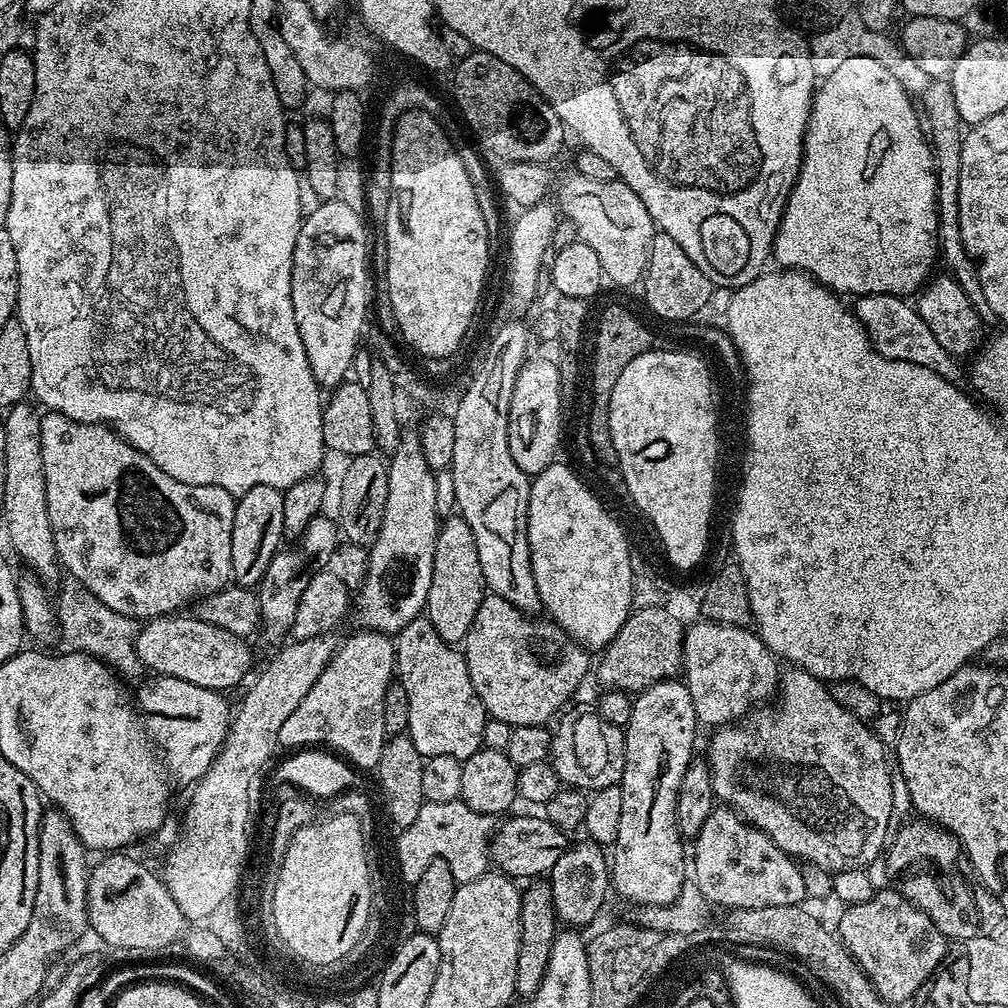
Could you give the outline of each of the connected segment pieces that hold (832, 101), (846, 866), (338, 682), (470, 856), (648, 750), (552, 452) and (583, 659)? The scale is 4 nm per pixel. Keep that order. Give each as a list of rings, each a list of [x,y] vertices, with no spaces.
[[[846,58],[835,68],[834,74],[823,77],[819,81],[816,94],[812,97],[812,113],[808,119],[808,129],[804,135],[804,157],[796,185],[788,196],[788,204],[784,208],[784,216],[780,220],[780,228],[776,231],[776,240],[772,243],[772,256],[779,267],[784,270],[806,272],[813,276],[819,284],[827,284],[833,292],[845,294],[853,292],[853,297],[873,294],[890,294],[891,296],[911,297],[919,293],[933,275],[932,267],[938,264],[938,247],[936,231],[939,216],[936,209],[936,166],[932,156],[932,145],[926,135],[921,113],[917,105],[912,105],[904,84],[895,76],[889,65],[878,62],[874,58]]]
[[[789,667],[783,673],[778,685],[778,695],[771,706],[760,706],[749,711],[748,715],[737,720],[734,724],[725,724],[717,727],[712,736],[712,741],[708,744],[708,769],[712,771],[712,781],[714,782],[714,794],[721,805],[733,808],[746,823],[754,825],[758,830],[767,834],[774,843],[787,854],[800,862],[807,862],[814,866],[831,872],[845,872],[855,868],[865,869],[868,864],[874,862],[882,856],[886,848],[886,841],[890,836],[888,823],[892,820],[894,805],[892,803],[891,782],[894,775],[890,767],[890,756],[884,753],[886,744],[876,735],[865,721],[854,718],[850,710],[846,710],[832,697],[831,687],[825,681],[810,674],[805,668]]]
[[[356,630],[345,644],[343,641],[337,647],[336,655],[326,670],[322,670],[318,682],[310,686],[310,694],[298,702],[298,710],[282,722],[280,744],[292,748],[288,750],[323,746],[343,754],[357,769],[375,769],[382,758],[386,739],[382,726],[382,702],[386,702],[386,690],[394,682],[395,671],[393,637],[382,632]]]
[[[459,799],[445,804],[425,803],[418,810],[413,826],[405,832],[400,844],[401,859],[404,860],[404,876],[408,880],[419,880],[426,866],[434,859],[442,859],[450,866],[457,885],[483,876],[490,868],[490,845],[494,831],[493,817],[470,810]]]
[[[676,678],[660,680],[644,689],[632,701],[630,722],[624,728],[626,738],[626,770],[619,787],[622,790],[622,818],[618,825],[618,838],[610,856],[611,887],[616,888],[633,905],[669,904],[678,898],[678,890],[686,882],[686,848],[676,824],[676,799],[678,786],[682,786],[682,774],[694,759],[692,739],[696,736],[698,721],[694,702],[687,684]]]
[[[525,359],[514,382],[514,394],[510,398],[508,411],[508,437],[510,454],[530,478],[557,463],[560,452],[560,435],[565,435],[564,408],[560,405],[561,365],[552,360]]]
[[[488,594],[485,595],[482,606],[478,606],[478,614],[474,614],[474,622],[470,622],[470,630],[462,641],[466,670],[470,670],[470,682],[474,682],[478,698],[482,698],[482,706],[491,719],[506,722],[513,728],[547,725],[548,719],[561,711],[559,708],[575,694],[584,675],[587,672],[589,675],[590,672],[589,649],[574,637],[567,636],[551,618],[545,619],[545,624],[539,624],[538,621],[539,619],[527,616],[522,610],[510,606],[506,598]]]

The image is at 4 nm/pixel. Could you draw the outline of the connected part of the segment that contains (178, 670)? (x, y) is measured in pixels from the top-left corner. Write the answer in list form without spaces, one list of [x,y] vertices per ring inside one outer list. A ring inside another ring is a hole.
[[[188,614],[145,619],[136,633],[135,659],[141,660],[156,676],[182,678],[182,682],[194,682],[194,686],[202,686],[212,694],[223,688],[232,688],[235,684],[243,685],[244,675],[253,671],[249,641],[200,620],[196,614],[184,615]]]

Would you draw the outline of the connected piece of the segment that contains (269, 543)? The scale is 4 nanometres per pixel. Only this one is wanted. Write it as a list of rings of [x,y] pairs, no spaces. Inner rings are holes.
[[[254,486],[254,490],[246,490],[236,501],[234,510],[234,530],[230,538],[230,558],[232,559],[232,580],[243,588],[255,589],[260,579],[266,574],[266,566],[274,558],[274,554],[282,547],[280,539],[286,536],[284,527],[284,515],[282,514],[282,502],[284,493],[274,486]]]

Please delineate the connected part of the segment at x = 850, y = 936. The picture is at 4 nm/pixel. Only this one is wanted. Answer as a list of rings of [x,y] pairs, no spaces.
[[[895,887],[883,891],[873,891],[866,902],[849,904],[840,916],[838,935],[845,948],[858,962],[858,966],[870,978],[885,1005],[904,1004],[916,991],[923,989],[933,979],[937,968],[944,962],[950,940],[940,933],[941,925],[927,916],[923,907],[907,900]]]

